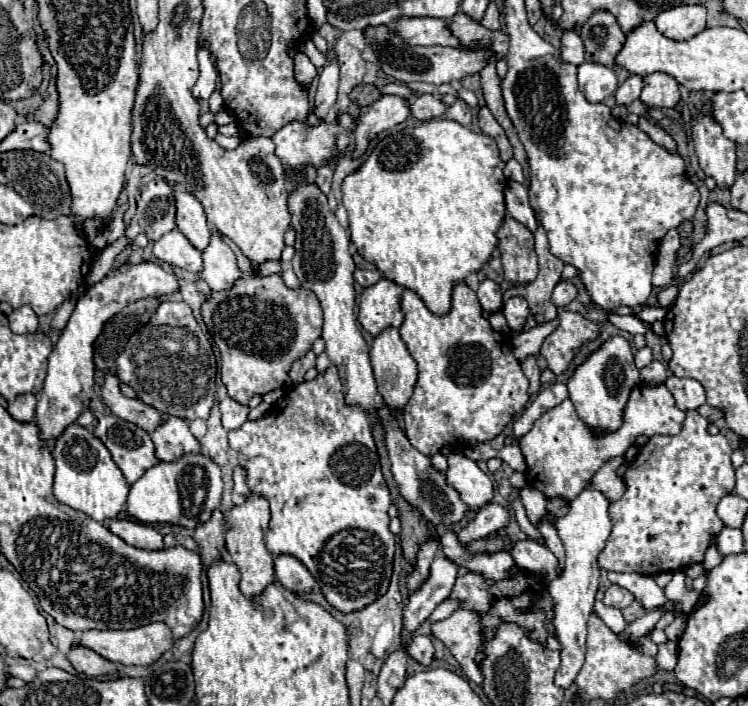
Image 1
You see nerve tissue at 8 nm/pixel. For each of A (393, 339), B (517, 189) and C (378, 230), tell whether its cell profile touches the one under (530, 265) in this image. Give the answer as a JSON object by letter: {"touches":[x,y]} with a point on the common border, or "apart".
{"A":"apart","B":{"touches":[521,223]},"C":{"touches":[497,233]}}

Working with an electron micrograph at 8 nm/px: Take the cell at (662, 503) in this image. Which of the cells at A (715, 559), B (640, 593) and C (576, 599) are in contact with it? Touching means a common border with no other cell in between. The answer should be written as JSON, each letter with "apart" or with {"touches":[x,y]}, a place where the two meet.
{"A":{"touches":[704,553]},"B":{"touches":[631,571]},"C":{"touches":[607,537]}}

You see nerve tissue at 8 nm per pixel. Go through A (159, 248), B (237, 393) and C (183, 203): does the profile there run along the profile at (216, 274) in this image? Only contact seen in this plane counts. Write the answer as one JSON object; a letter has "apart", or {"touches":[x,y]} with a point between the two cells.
{"A":{"touches":[202,262]},"B":{"touches":[228,288]},"C":{"touches":[208,242]}}

